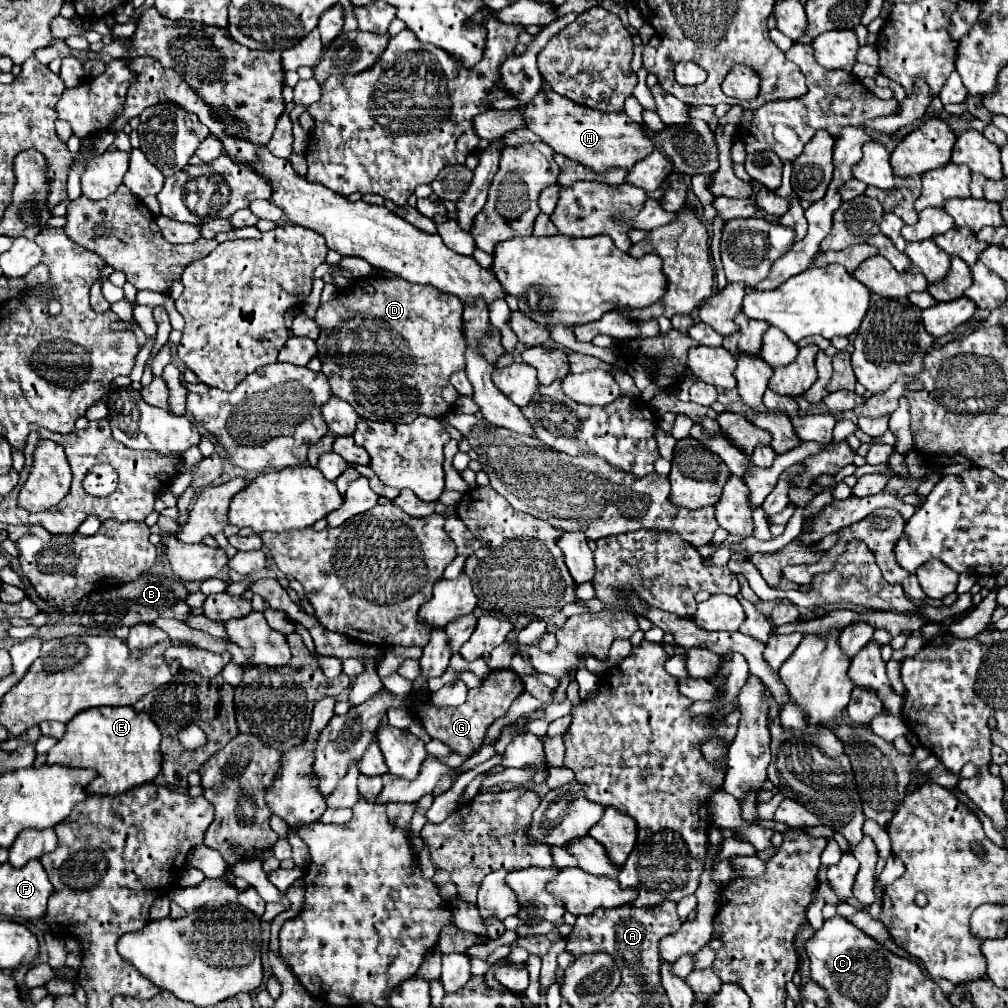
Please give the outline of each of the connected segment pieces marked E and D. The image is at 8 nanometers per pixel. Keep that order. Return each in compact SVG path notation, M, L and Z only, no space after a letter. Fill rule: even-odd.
M95 707L75 715L65 729L65 735L57 741L57 745L47 755L47 765L65 765L65 767L79 767L79 769L97 769L97 777L87 787L97 795L119 795L125 793L141 783L153 781L161 771L161 733L157 725L151 721L147 713L137 713L133 707Z
M369 275L351 279L349 285L341 289L333 301L321 305L315 315L315 321L321 327L317 357L323 363L323 373L329 379L333 395L345 399L361 419L379 423L411 423L419 415L439 419L451 411L459 397L449 383L451 373L465 369L467 343L461 313L461 299L445 295L443 291L437 291L437 287L413 285L401 277ZM381 337L387 337L387 341L381 343Z

